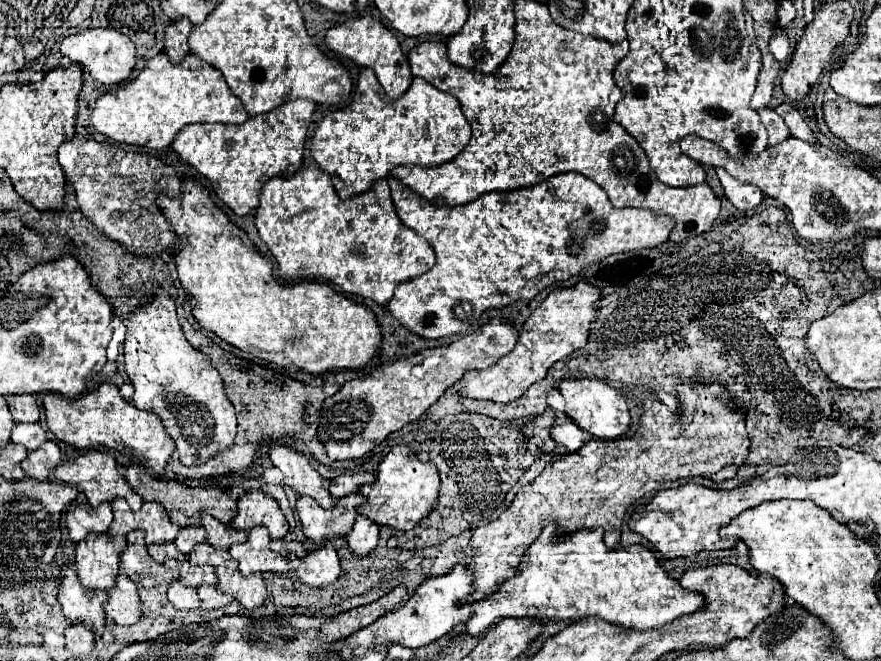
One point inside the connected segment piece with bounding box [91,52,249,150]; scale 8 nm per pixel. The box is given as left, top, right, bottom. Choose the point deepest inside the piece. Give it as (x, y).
(148, 111)

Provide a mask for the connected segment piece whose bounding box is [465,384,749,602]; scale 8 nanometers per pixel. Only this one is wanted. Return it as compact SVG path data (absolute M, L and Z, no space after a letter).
M681 384L677 386L677 390L679 390L679 402L681 402L679 414L673 414L659 400L645 400L641 428L633 436L619 438L613 442L589 440L573 454L553 456L551 462L545 466L545 470L531 484L523 486L517 492L511 506L495 522L479 526L471 538L473 555L469 568L473 572L473 592L465 600L469 602L485 600L485 596L493 594L505 578L511 578L521 562L523 552L529 548L529 544L535 542L535 538L541 534L541 530L549 522L555 522L559 536L569 536L575 530L603 528L607 548L617 548L627 510L639 498L643 498L645 492L651 492L653 488L657 488L657 484L675 482L685 476L703 476L713 482L723 482L723 480L733 478L749 452L749 438L745 430L743 410L731 410L729 394L719 384L713 384L713 386Z

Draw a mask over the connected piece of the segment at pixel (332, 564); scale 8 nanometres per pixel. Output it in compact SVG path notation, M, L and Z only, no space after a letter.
M325 544L319 550L309 552L305 558L291 560L297 578L313 588L325 588L337 582L341 574L341 564L337 550L331 544Z

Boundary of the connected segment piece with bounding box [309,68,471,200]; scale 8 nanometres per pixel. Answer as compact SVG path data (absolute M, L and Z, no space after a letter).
M373 70L359 74L359 84L349 106L325 116L313 138L311 156L325 170L341 200L367 192L377 180L387 178L395 166L439 166L451 162L471 138L457 98L437 90L423 78L413 78L405 96L391 100L385 96Z

